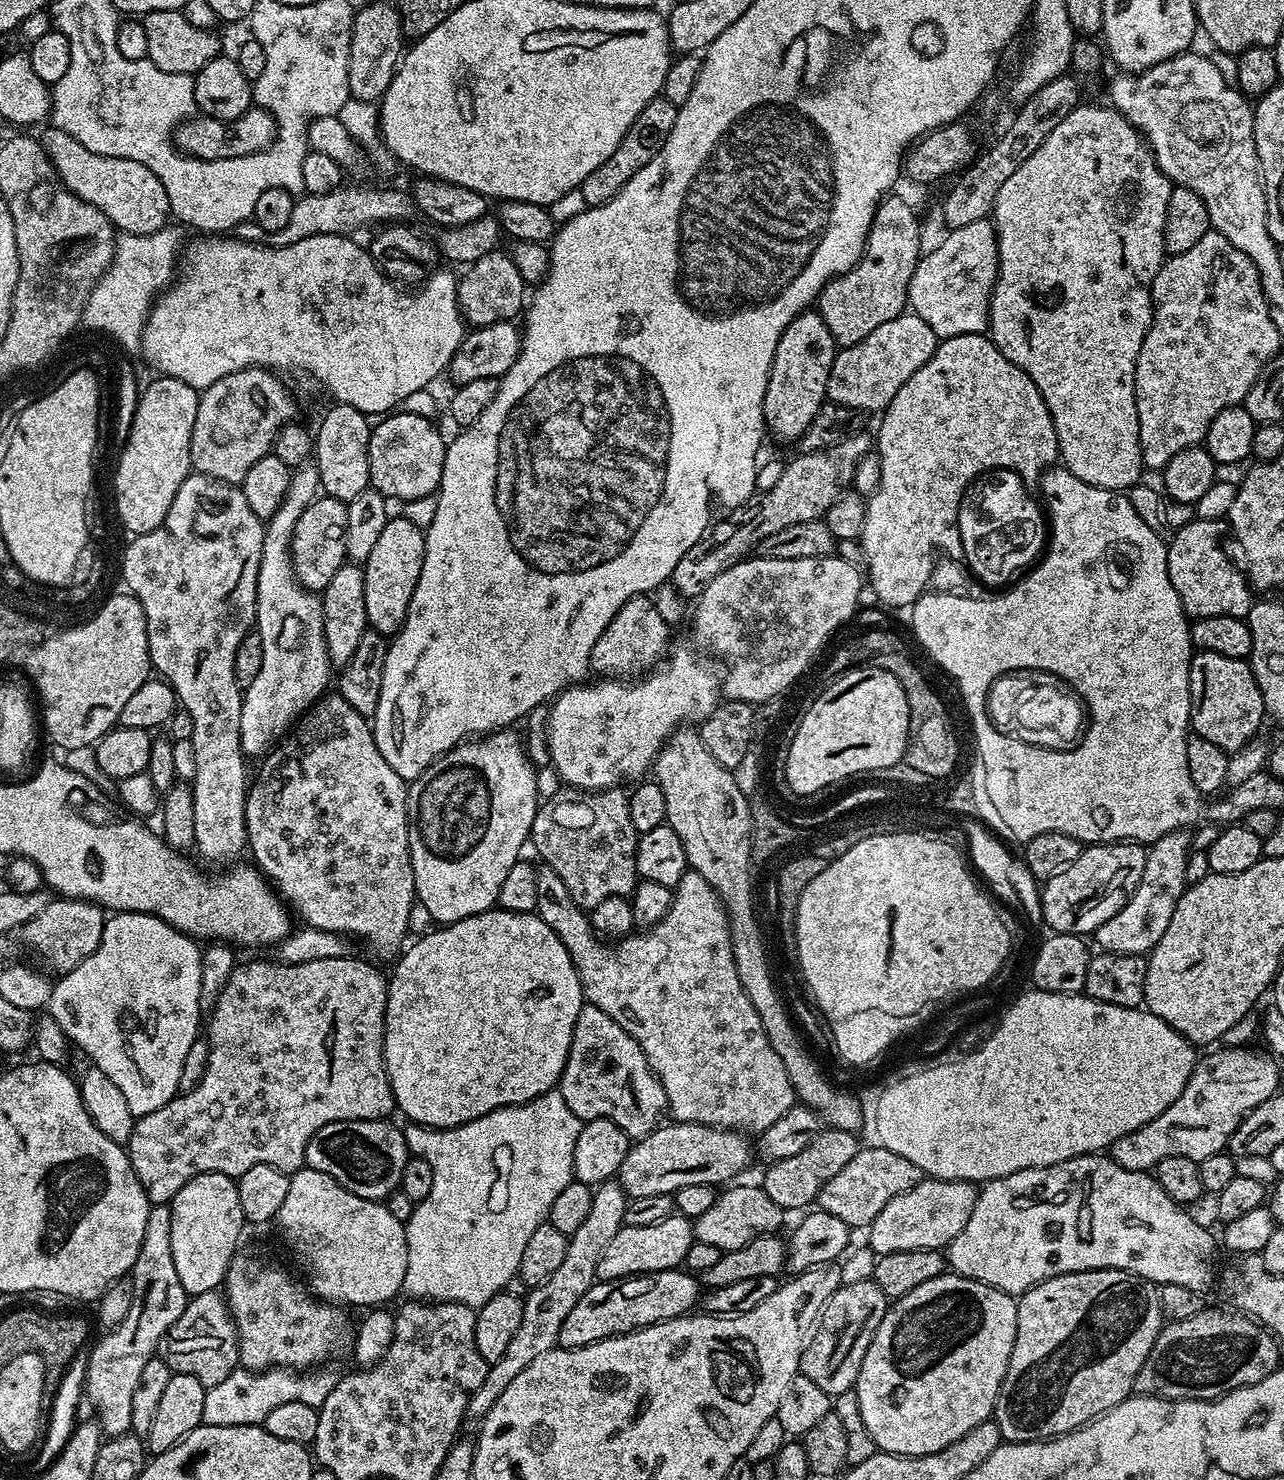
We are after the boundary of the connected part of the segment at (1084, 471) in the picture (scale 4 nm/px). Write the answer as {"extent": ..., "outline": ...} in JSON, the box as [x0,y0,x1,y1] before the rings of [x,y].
{"extent":[988,103,1174,493],"outline":[[[1081,103],[1006,178],[1002,190],[998,190],[998,198],[994,198],[994,206],[990,213],[993,228],[996,229],[996,245],[998,246],[998,274],[996,284],[992,288],[992,297],[988,303],[988,332],[994,346],[1006,354],[1018,370],[1022,370],[1038,386],[1038,394],[1046,402],[1046,410],[1050,410],[1050,418],[1054,422],[1054,430],[1060,447],[1059,459],[1063,467],[1074,474],[1074,478],[1082,478],[1090,486],[1104,488],[1108,492],[1123,493],[1141,483],[1145,475],[1142,446],[1140,445],[1140,427],[1138,426],[1138,406],[1136,405],[1136,363],[1142,350],[1144,336],[1152,325],[1152,283],[1158,270],[1164,264],[1164,227],[1166,226],[1166,206],[1170,206],[1170,194],[1174,185],[1158,166],[1152,148],[1141,136],[1129,120],[1111,106],[1103,108],[1100,104]]]}

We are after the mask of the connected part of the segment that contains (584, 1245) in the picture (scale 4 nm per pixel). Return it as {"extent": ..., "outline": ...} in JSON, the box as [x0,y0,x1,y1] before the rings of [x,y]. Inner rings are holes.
{"extent":[467,1179,629,1421],"outline":[[[615,1179],[604,1181],[593,1191],[590,1215],[583,1220],[582,1226],[578,1226],[578,1230],[574,1230],[574,1234],[568,1237],[566,1258],[562,1258],[558,1270],[554,1270],[554,1274],[550,1274],[546,1282],[529,1291],[524,1300],[522,1322],[506,1349],[506,1354],[502,1354],[498,1362],[488,1365],[488,1373],[482,1386],[478,1386],[478,1390],[470,1398],[467,1415],[469,1421],[483,1420],[490,1406],[498,1402],[502,1390],[506,1390],[506,1386],[510,1386],[510,1382],[514,1382],[514,1378],[518,1378],[518,1374],[522,1374],[522,1370],[526,1370],[526,1366],[534,1362],[534,1358],[559,1345],[562,1322],[566,1322],[566,1317],[570,1315],[570,1310],[574,1310],[578,1298],[582,1298],[582,1294],[586,1294],[586,1290],[590,1290],[590,1286],[597,1283],[596,1271],[598,1261],[602,1259],[602,1250],[606,1250],[606,1245],[614,1239],[614,1234],[618,1234],[618,1230],[625,1227],[624,1215],[629,1199],[624,1193],[624,1187]]]}

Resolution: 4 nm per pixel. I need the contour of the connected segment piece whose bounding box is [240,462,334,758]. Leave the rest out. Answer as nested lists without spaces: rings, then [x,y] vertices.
[[[309,462],[301,464],[295,469],[290,478],[290,488],[286,490],[286,498],[282,498],[282,506],[278,506],[278,510],[274,510],[274,514],[267,520],[264,529],[264,541],[262,542],[262,562],[258,570],[258,586],[256,587],[256,623],[254,631],[262,638],[262,670],[258,670],[258,678],[254,678],[254,682],[250,682],[248,688],[242,692],[242,726],[240,727],[240,737],[242,738],[242,750],[245,757],[257,758],[263,757],[291,729],[292,725],[304,715],[304,711],[309,708],[316,700],[325,695],[329,691],[328,679],[333,679],[334,665],[330,662],[328,651],[326,650],[326,638],[324,637],[324,606],[321,597],[315,592],[309,592],[307,588],[303,588],[298,582],[298,578],[294,574],[294,566],[292,565],[292,551],[290,550],[290,542],[294,538],[294,526],[298,526],[298,518],[302,518],[302,510],[306,510],[306,506],[310,506],[313,500],[317,499],[318,493],[321,491],[320,479],[318,478],[318,470],[315,463]]]

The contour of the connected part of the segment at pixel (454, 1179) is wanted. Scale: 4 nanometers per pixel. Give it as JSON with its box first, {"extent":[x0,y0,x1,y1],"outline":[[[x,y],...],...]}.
{"extent":[403,1090,582,1310],"outline":[[[558,1090],[542,1094],[525,1104],[499,1108],[482,1118],[474,1118],[474,1122],[466,1122],[453,1128],[427,1128],[425,1124],[409,1123],[404,1128],[409,1153],[430,1162],[430,1166],[434,1170],[434,1186],[430,1190],[430,1194],[426,1194],[426,1198],[422,1198],[417,1203],[414,1214],[404,1225],[408,1253],[406,1254],[406,1278],[403,1291],[409,1292],[407,1295],[412,1298],[423,1298],[428,1302],[449,1300],[477,1310],[486,1302],[490,1302],[490,1298],[505,1291],[510,1278],[514,1278],[519,1273],[526,1242],[530,1242],[534,1230],[538,1230],[538,1226],[547,1221],[550,1206],[554,1206],[554,1198],[558,1198],[558,1194],[562,1194],[562,1190],[566,1190],[566,1186],[574,1179],[574,1145],[578,1142],[581,1123],[582,1121],[574,1114],[574,1110],[570,1110],[570,1106],[566,1106],[566,1098],[562,1098],[562,1094]]]}

